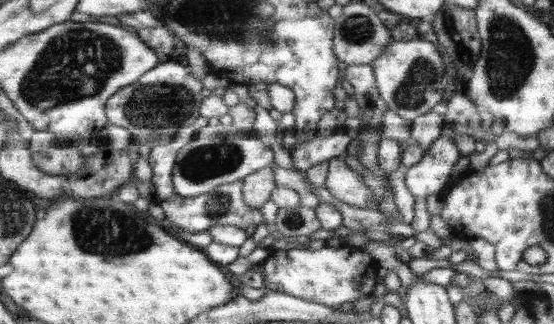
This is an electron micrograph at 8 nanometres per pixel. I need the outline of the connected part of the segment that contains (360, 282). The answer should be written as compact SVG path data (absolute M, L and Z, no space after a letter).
M324 243L305 246L301 249L292 248L289 250L271 251L271 254L264 262L261 263L262 272L268 289L272 292L282 292L285 294L300 297L300 299L320 303L326 307L339 308L344 303L352 303L370 296L376 285L378 285L376 261L370 254L366 254L357 247L341 245L339 248L329 247Z

